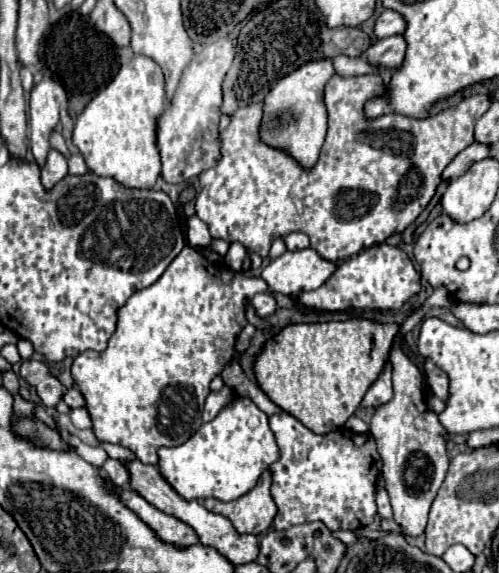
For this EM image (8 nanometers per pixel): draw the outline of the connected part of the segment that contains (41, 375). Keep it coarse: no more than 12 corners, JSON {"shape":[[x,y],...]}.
{"shape":[[24,360],[20,376],[38,390],[46,408],[56,408],[64,386],[38,360]]}

